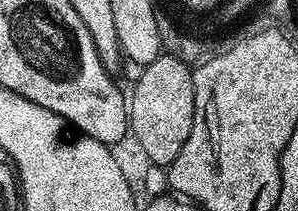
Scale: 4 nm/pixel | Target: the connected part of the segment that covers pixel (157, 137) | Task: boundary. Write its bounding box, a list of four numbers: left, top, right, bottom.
[127,52,195,168]

